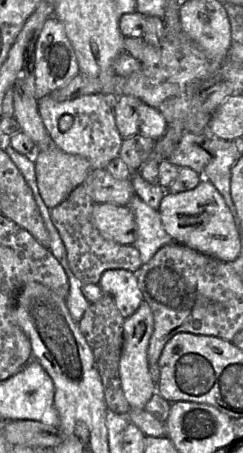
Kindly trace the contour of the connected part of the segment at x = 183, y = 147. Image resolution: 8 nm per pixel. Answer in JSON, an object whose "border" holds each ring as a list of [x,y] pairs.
{"border":[[[185,132],[167,161],[178,167],[191,168],[202,175],[205,166],[212,159],[211,154],[203,148],[205,139],[206,134]]]}

